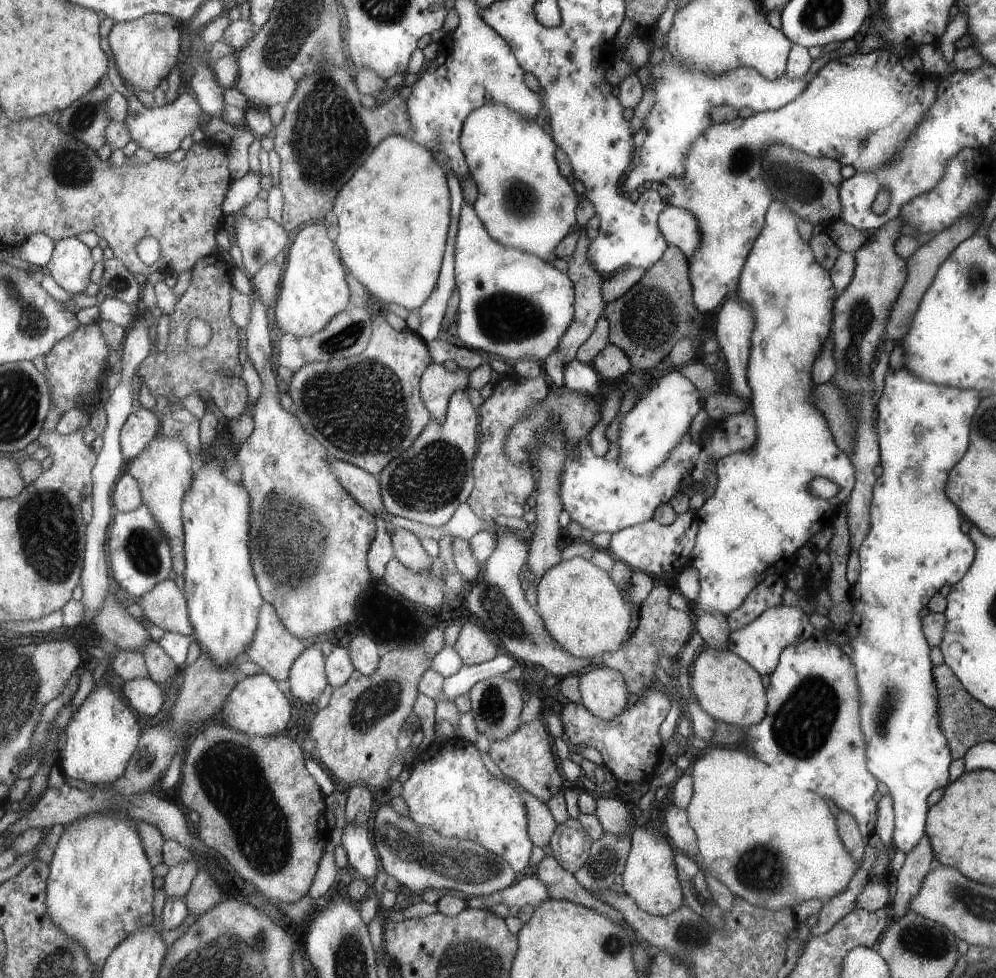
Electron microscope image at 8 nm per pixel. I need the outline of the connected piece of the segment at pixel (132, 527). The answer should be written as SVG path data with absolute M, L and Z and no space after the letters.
M141 504L133 512L116 512L108 538L112 579L127 593L141 598L171 576L174 570L171 542L147 504Z

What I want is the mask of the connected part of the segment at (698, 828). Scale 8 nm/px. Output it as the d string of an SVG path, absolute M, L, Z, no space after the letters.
M711 748L709 752L705 750L698 755L692 756L691 765L688 772L692 778L692 796L689 805L686 807L686 815L689 819L690 827L698 835L699 856L701 856L701 869L704 874L709 874L712 878L719 880L734 897L741 898L751 906L765 908L768 910L781 910L785 906L796 906L806 899L823 899L822 902L828 902L828 899L838 896L851 882L851 878L858 870L857 864L850 854L847 854L842 840L838 836L838 830L835 825L833 814L829 812L826 802L815 792L809 790L797 790L794 784L789 782L787 776L777 776L767 764L759 762L755 757L749 757L731 748Z

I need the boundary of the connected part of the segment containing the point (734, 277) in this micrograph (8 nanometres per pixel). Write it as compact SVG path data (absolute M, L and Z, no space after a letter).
M873 50L868 54L841 55L829 60L809 82L809 86L787 105L778 110L760 111L749 118L735 118L723 124L711 124L703 134L691 142L683 160L683 176L665 178L662 186L669 190L667 203L674 208L689 210L699 222L701 240L689 261L691 298L701 314L715 312L727 296L735 293L735 286L751 246L762 231L764 215L770 207L771 194L761 178L761 154L771 144L785 144L793 150L809 156L827 156L839 165L852 166L855 171L873 172L887 160L895 158L899 148L915 124L923 118L923 112L933 104L939 80L929 74L909 74L901 66L901 59L885 50Z

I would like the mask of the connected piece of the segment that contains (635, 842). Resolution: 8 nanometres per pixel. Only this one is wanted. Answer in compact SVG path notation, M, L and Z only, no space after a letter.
M638 823L632 831L630 838L630 855L626 859L625 869L621 874L623 893L633 900L639 910L649 915L661 917L679 909L683 896L681 896L681 883L678 881L678 872L675 870L673 852L669 844L651 828Z

